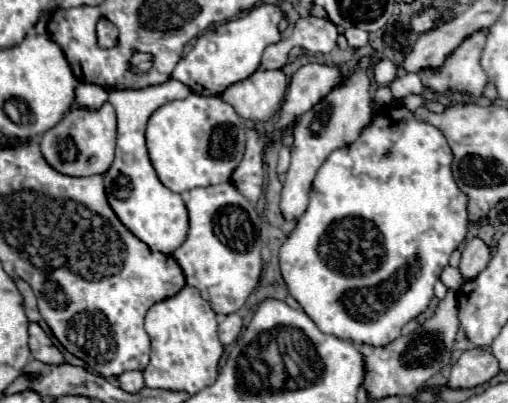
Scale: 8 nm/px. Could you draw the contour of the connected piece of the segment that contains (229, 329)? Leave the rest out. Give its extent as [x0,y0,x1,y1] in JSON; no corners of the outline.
[218,314,242,346]

